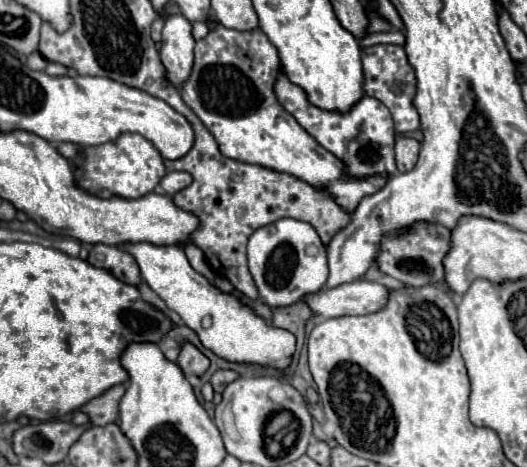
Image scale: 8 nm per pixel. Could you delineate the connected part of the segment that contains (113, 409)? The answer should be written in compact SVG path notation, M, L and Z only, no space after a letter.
M118 384L118 386L110 388L108 392L92 398L78 410L88 414L92 426L106 426L118 418L118 404L120 404L122 394L124 394L124 386Z

